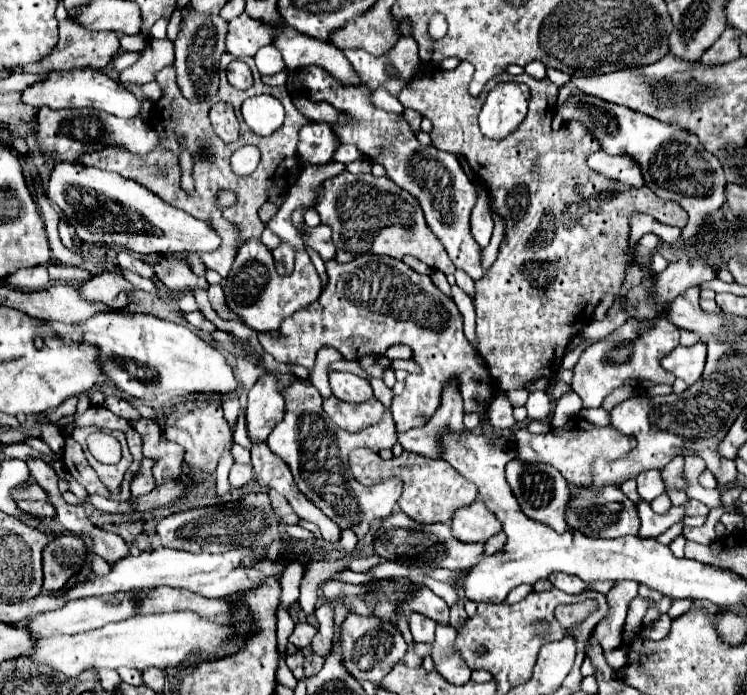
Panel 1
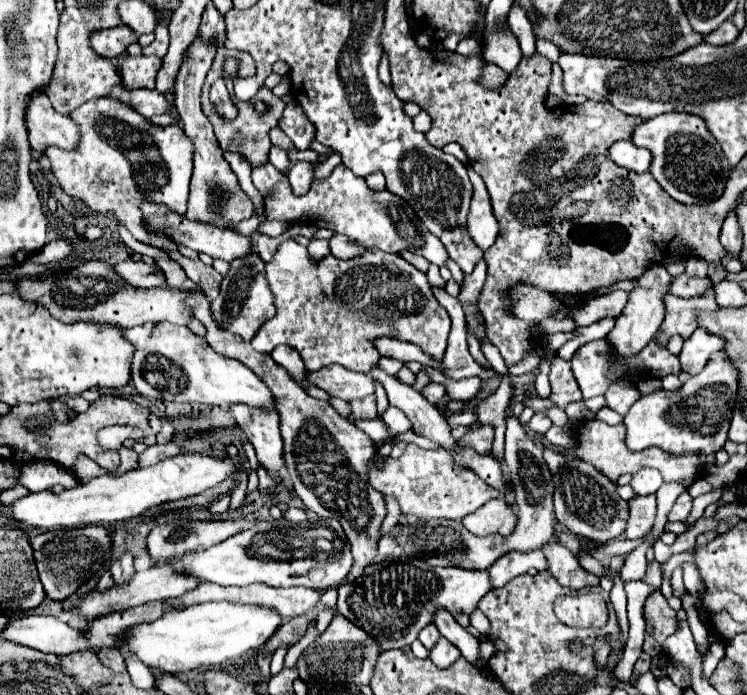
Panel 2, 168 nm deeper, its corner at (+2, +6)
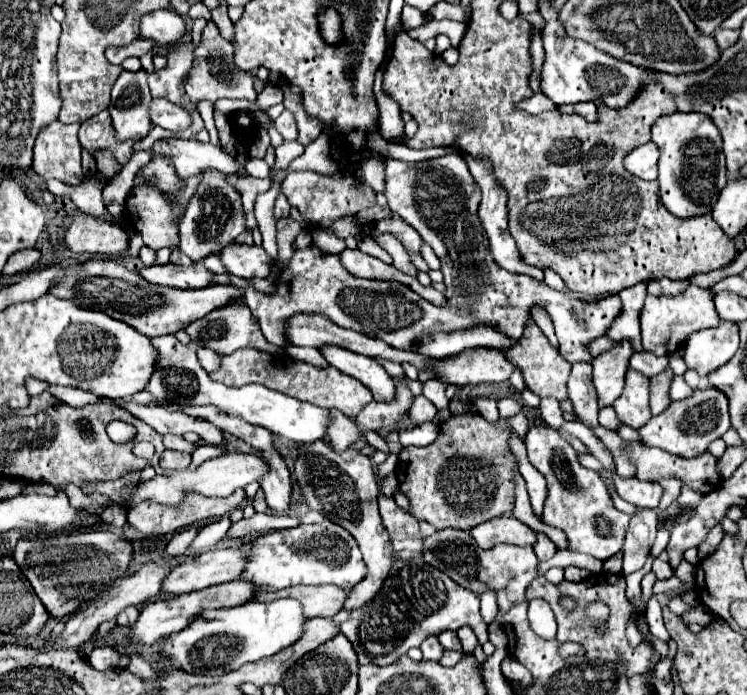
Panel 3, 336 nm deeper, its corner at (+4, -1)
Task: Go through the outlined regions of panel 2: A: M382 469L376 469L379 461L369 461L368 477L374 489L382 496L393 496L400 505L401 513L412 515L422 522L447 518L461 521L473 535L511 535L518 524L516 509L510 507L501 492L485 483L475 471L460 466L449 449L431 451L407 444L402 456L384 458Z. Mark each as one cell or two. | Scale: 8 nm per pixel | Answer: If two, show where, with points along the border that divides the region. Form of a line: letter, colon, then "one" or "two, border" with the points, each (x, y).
A: two, border (501, 497), (488, 500), (480, 508), (477, 508), (460, 520)

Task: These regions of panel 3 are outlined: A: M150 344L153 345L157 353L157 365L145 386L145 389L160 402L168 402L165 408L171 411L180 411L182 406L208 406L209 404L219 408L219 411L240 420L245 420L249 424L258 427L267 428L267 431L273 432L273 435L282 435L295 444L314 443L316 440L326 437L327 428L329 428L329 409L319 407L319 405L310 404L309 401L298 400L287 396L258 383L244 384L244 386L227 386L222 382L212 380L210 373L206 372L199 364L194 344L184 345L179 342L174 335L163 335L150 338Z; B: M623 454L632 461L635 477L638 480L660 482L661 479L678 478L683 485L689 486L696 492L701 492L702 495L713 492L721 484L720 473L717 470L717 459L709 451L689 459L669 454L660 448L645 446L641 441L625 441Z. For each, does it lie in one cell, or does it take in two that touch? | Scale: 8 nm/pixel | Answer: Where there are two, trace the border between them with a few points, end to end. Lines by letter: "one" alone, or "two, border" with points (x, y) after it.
A: one
B: one

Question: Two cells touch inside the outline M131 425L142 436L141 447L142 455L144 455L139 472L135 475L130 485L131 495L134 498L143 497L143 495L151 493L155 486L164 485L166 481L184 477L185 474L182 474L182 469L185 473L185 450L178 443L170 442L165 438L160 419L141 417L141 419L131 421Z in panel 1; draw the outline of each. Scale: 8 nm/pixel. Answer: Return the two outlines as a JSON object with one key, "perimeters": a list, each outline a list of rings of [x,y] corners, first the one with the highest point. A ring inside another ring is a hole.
{"perimeters":[[[[141,417],[131,421],[131,425],[142,436],[142,455],[154,462],[155,486],[184,477],[185,450],[178,443],[165,438],[160,419]]],[[[143,458],[139,472],[131,481],[130,490],[134,498],[143,497],[151,493],[155,488],[155,479],[153,476],[152,466],[154,462],[150,459]]]]}

